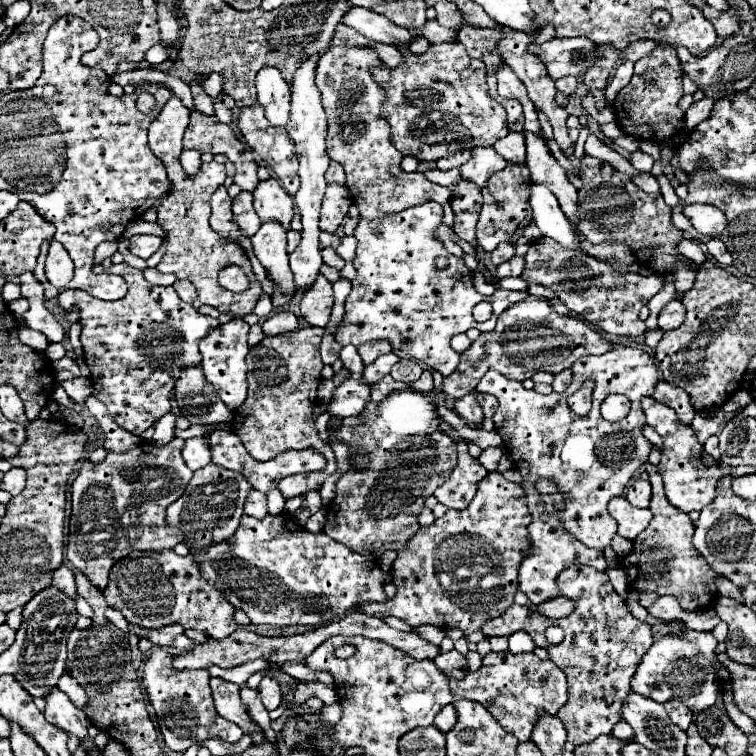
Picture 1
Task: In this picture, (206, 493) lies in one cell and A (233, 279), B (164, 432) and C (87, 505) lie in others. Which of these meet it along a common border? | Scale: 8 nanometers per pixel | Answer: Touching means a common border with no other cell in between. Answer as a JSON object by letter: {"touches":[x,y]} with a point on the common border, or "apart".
{"A":"apart","B":"apart","C":{"touches":[172,503]}}

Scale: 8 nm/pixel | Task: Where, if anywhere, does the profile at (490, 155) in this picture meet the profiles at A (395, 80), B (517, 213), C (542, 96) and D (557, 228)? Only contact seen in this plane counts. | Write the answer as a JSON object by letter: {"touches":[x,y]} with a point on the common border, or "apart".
{"A":{"touches":[481,145]},"B":{"touches":[494,173]},"C":"apart","D":"apart"}

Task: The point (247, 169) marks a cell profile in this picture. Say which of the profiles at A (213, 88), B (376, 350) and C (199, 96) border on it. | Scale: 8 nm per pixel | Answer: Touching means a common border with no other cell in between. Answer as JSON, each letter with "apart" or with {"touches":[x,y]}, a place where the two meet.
{"A":"apart","B":"apart","C":{"touches":[203,113]}}

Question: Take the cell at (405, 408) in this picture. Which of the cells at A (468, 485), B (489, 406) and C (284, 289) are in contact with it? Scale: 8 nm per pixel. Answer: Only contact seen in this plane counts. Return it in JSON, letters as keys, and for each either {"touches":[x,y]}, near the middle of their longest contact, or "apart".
{"A":{"touches":[452,470]},"B":"apart","C":"apart"}

